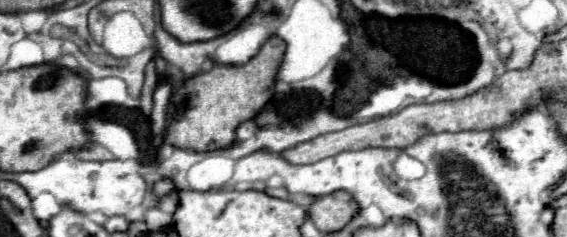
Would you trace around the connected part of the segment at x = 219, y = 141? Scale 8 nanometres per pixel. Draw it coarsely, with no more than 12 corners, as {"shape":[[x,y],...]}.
{"shape":[[286,43],[244,65],[174,85],[188,99],[164,141],[194,151],[234,143],[274,93]]}

